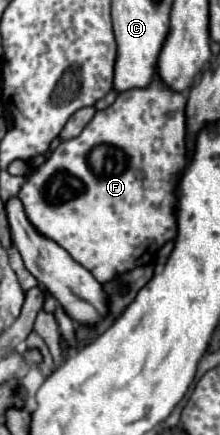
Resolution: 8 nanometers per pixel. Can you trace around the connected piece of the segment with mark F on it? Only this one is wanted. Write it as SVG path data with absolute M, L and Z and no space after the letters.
M155 71L153 81L145 87L145 89L131 89L131 91L123 91L119 93L119 97L115 99L115 103L111 107L107 107L105 111L97 111L95 117L89 121L89 125L81 131L79 137L73 137L69 141L63 141L49 157L49 161L45 161L35 173L29 175L29 179L21 185L19 191L19 199L25 205L25 213L29 217L29 221L35 225L35 229L39 233L43 233L45 237L53 239L55 243L59 243L77 263L81 263L85 269L91 271L91 275L99 281L111 281L117 273L125 273L137 265L145 265L145 263L153 263L157 251L171 241L177 235L177 225L175 225L175 185L177 179L181 175L181 171L187 165L187 117L185 117L185 107L187 107L187 97L183 93L177 93L173 89L169 89L159 73Z

